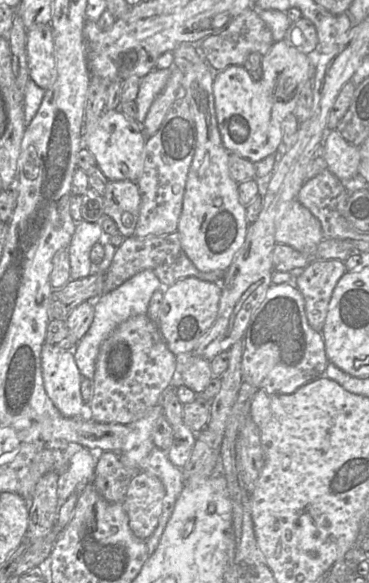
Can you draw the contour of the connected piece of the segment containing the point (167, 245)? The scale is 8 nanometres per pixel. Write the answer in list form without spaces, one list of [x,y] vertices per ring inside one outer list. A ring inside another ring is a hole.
[[[178,231],[164,236],[126,237],[116,249],[109,268],[104,272],[104,286],[102,294],[107,294],[119,287],[125,281],[144,270],[152,270],[162,284],[162,288],[173,285],[180,279],[195,277],[203,281],[221,285],[224,279],[224,270],[201,272],[187,257],[181,246]]]

